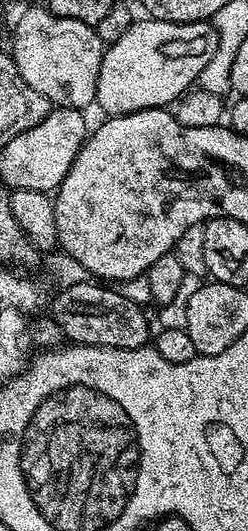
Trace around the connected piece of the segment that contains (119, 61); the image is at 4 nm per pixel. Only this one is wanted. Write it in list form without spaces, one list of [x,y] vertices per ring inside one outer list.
[[[135,19],[134,25],[103,54],[96,104],[110,116],[173,105],[195,87],[200,70],[216,54],[218,32],[209,20],[177,24],[145,19]]]

